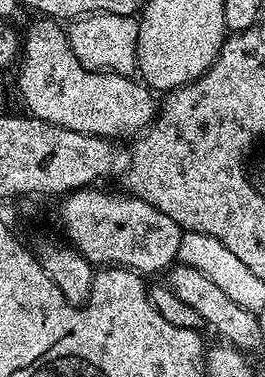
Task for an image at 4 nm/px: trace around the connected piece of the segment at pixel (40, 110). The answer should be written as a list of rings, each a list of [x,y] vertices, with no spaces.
[[[37,18],[25,34],[23,32],[23,47],[19,52],[16,72],[21,100],[29,107],[26,108],[28,115],[36,120],[63,126],[84,136],[106,138],[133,138],[154,123],[154,93],[132,75],[94,72],[83,66],[83,62],[75,58],[75,50],[71,50],[68,31],[56,19]]]

